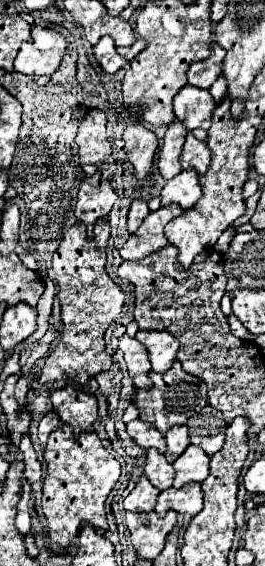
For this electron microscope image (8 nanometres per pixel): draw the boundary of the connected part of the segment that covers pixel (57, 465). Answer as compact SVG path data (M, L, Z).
M63 424L51 432L45 446L47 476L43 482L41 508L47 518L49 540L67 548L85 524L93 528L105 528L105 500L121 476L119 462L103 448L99 436L91 430L73 438L71 432L63 432Z

